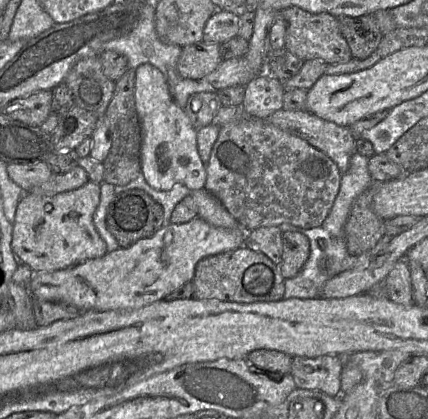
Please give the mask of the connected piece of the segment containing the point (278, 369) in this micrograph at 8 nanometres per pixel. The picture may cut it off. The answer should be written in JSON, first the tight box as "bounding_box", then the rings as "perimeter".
{"bounding_box":[246,349,292,381],"perimeter":[[[257,349],[250,352],[246,360],[274,381],[280,381],[291,371],[292,356],[281,351]]]}

